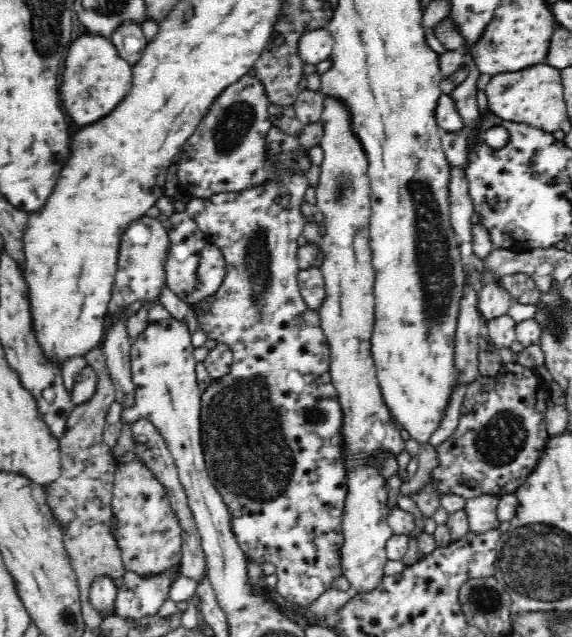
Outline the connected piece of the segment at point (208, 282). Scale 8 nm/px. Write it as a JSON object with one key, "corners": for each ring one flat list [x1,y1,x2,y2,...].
{"corners":[[207,240,200,251,194,290,184,297,187,304,197,303,199,299,209,297,209,294,217,291,224,278,225,264,221,250,212,241]]}

